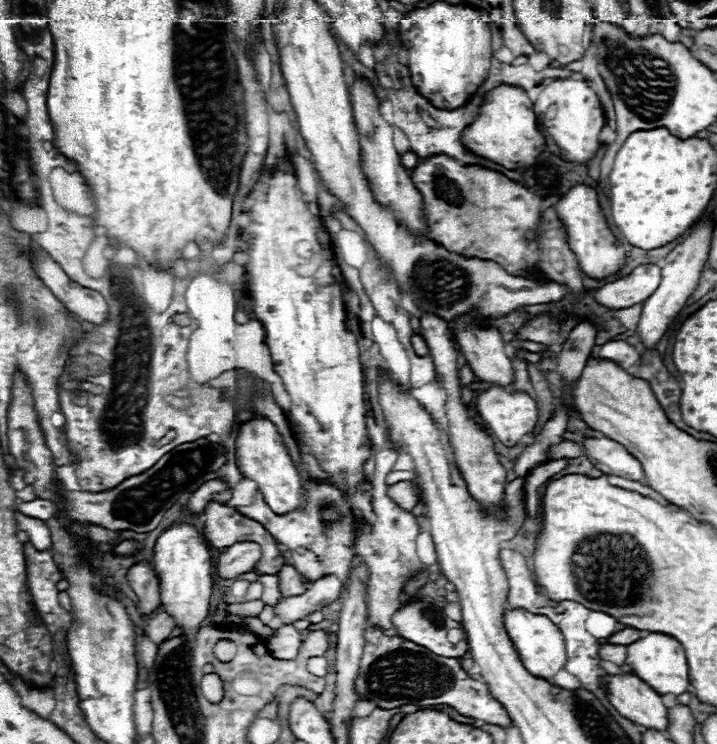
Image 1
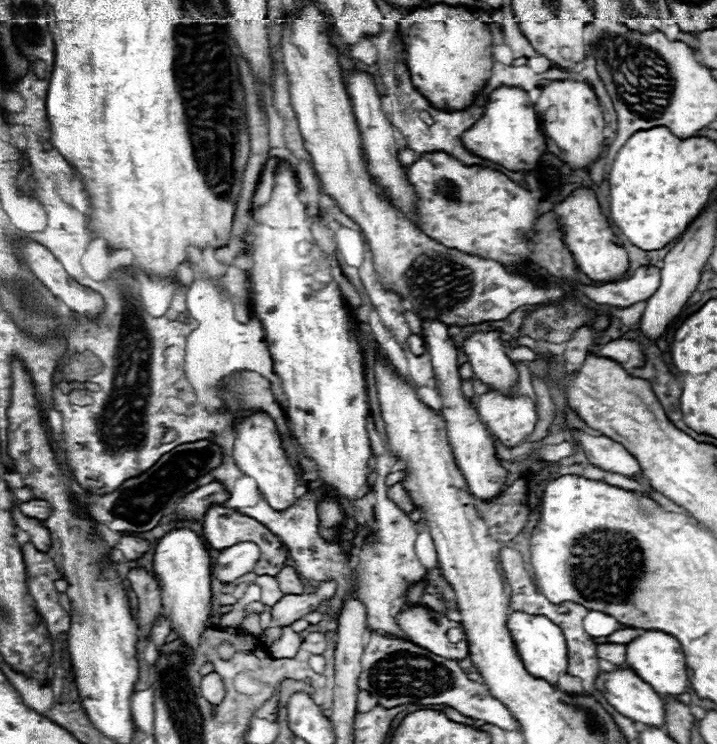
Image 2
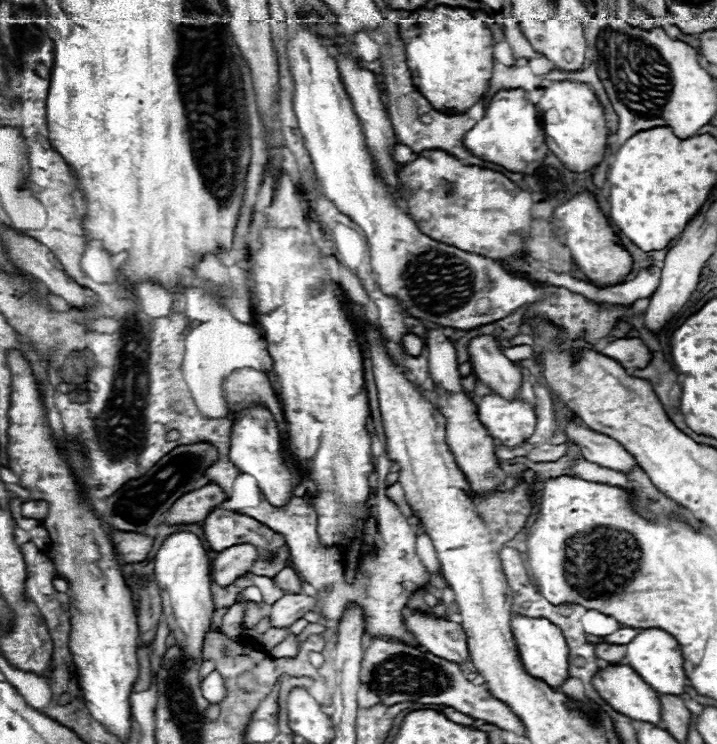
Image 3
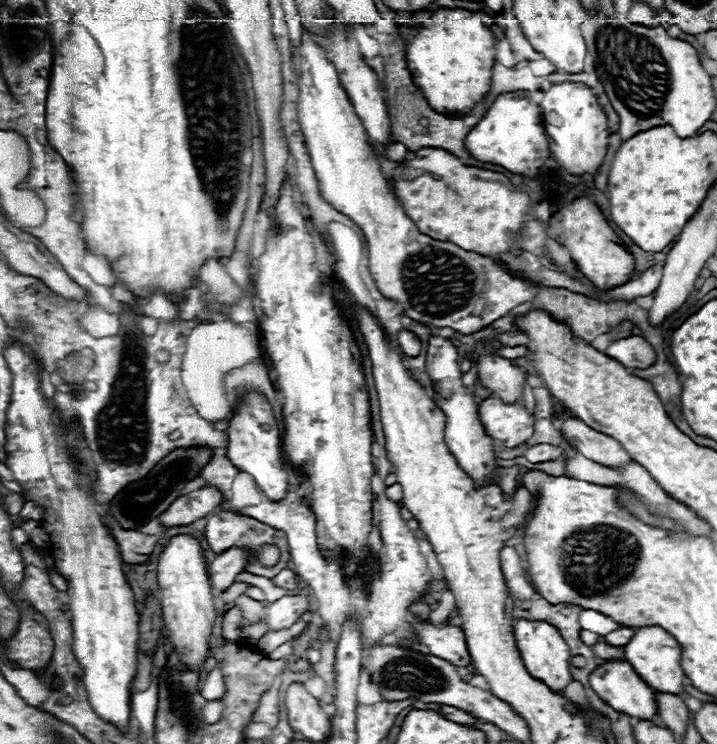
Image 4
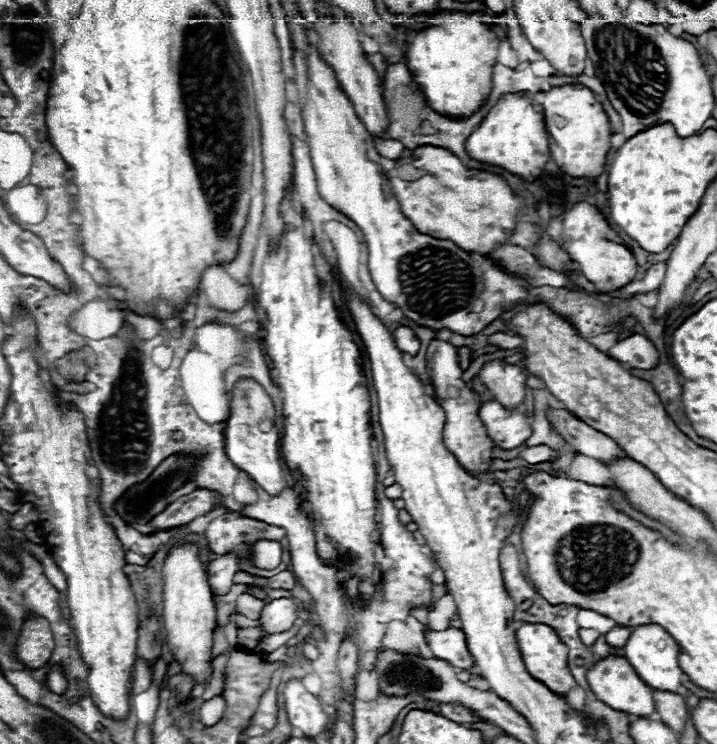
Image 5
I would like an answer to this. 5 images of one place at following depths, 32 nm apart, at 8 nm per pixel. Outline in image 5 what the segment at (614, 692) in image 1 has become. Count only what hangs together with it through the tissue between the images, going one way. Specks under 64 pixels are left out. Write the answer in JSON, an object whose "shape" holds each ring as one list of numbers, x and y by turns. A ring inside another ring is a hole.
{"shape":[[618,656,602,658,598,664,594,664,588,670,588,684,590,684,592,692,614,710,620,710,620,712,626,712,626,714,632,714,638,718,650,718,656,710,654,698,652,698,652,688,648,688,648,684,644,684,640,680,640,676,636,676,636,672,632,672,632,666,624,658,618,658]]}

